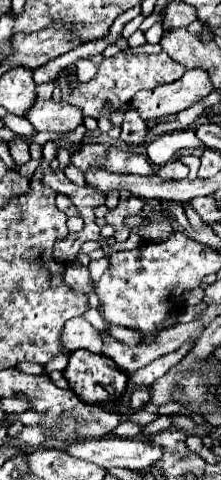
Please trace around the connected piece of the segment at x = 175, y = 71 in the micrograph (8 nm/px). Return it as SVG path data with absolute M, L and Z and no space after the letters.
M164 51L158 53L158 55L126 55L126 53L118 53L114 57L104 59L98 65L98 73L88 83L78 81L78 85L74 89L70 89L70 75L76 75L76 65L70 65L64 71L60 71L58 81L60 81L60 87L62 87L62 101L78 105L84 111L84 115L88 115L88 117L100 119L102 115L108 115L108 113L116 111L120 105L128 103L134 97L134 93L138 93L140 89L154 89L158 85L172 83L178 77L182 77L184 71L186 69L182 69L182 65L172 61Z

